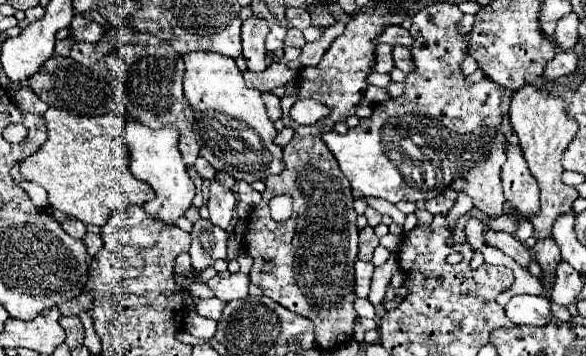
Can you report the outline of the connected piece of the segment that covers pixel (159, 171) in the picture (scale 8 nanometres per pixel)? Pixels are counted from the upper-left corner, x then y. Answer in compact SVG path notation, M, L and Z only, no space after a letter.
M134 119L126 121L128 131L128 147L130 147L130 165L136 179L146 181L152 185L156 197L148 203L144 203L144 211L156 219L160 219L166 225L174 225L184 213L190 209L192 199L196 195L196 187L182 163L182 155L178 151L178 131L172 127L164 129L150 129L142 123L136 123Z

